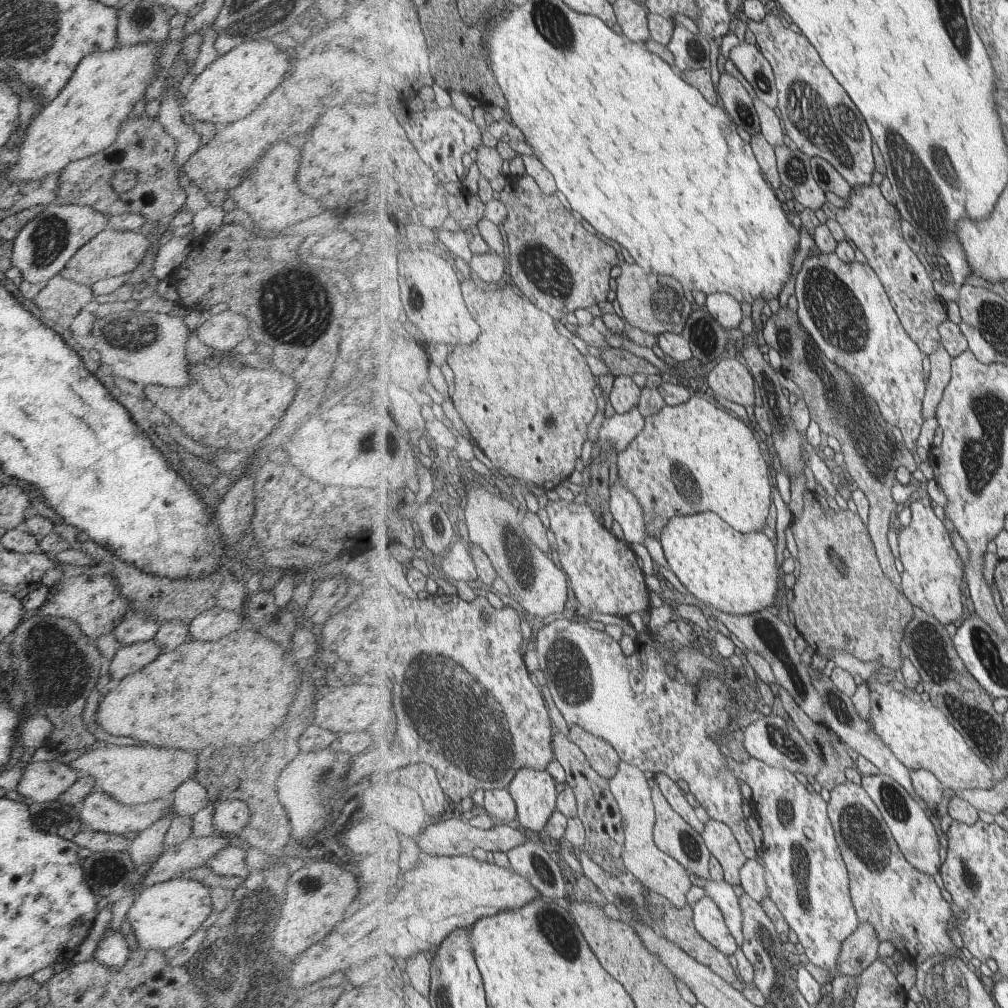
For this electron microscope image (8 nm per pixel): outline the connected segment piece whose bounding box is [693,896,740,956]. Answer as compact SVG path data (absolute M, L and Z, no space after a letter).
M705 896L694 904L693 920L699 934L723 954L735 954L737 948L740 948L713 898Z

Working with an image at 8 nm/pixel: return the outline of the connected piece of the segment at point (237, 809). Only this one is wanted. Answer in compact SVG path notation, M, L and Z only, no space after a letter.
M226 799L214 804L212 825L215 833L238 835L249 819L250 811L244 801Z

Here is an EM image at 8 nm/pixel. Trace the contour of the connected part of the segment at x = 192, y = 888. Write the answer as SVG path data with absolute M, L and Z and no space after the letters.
M181 877L145 888L136 895L125 918L131 923L138 947L162 951L189 938L212 911L210 891L199 881Z

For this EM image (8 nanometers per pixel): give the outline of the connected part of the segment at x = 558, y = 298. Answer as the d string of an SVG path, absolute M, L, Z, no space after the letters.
M525 174L517 182L515 180L509 182L509 186L511 184L513 184L513 194L517 192L517 198L511 196L511 188L509 188L509 198L507 198L507 194L501 197L510 210L510 216L504 229L510 248L509 275L513 285L532 304L548 313L555 320L562 322L564 317L574 314L575 310L579 309L594 312L595 308L597 309L597 304L609 300L611 272L619 264L619 252L615 250L615 246L607 244L603 238L593 234L591 230L587 230L583 220L577 218L559 200L559 196L547 196L535 178Z

